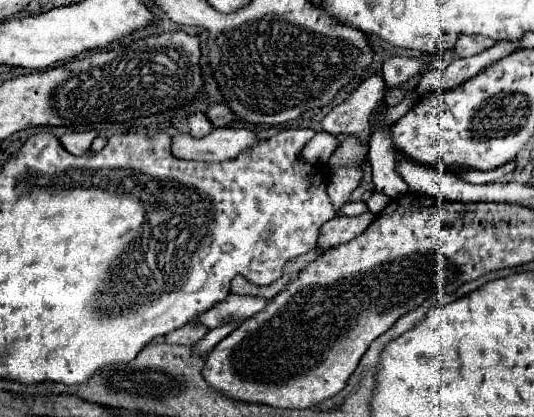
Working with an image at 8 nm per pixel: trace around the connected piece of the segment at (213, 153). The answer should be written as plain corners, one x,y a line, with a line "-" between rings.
213,129
209,135
195,139
189,133
173,135
171,153
179,159
197,161
225,161
237,157
247,147
255,145
259,139
251,129

